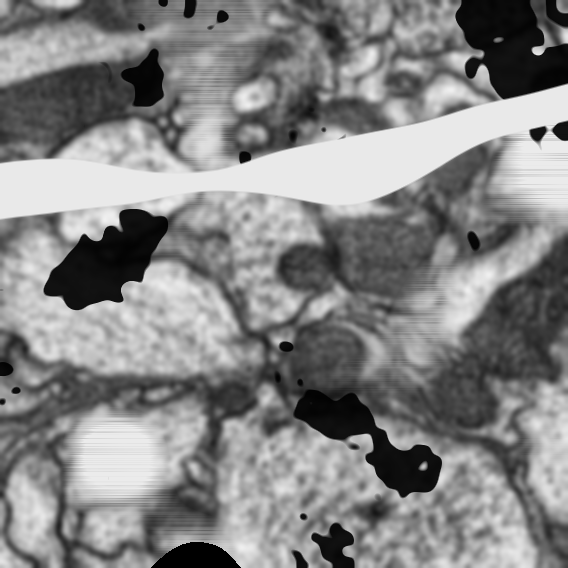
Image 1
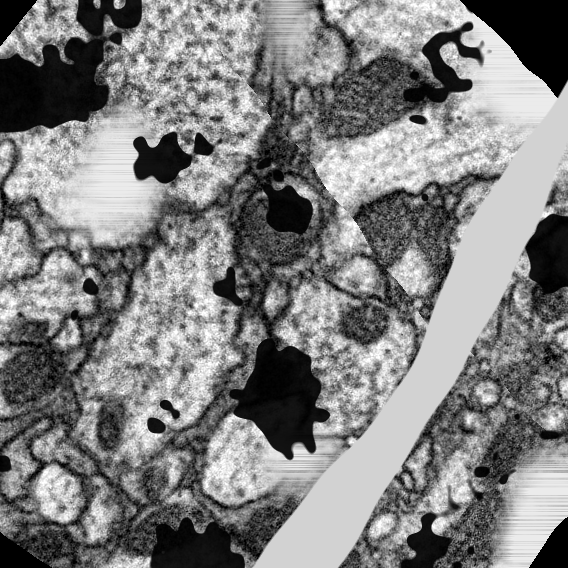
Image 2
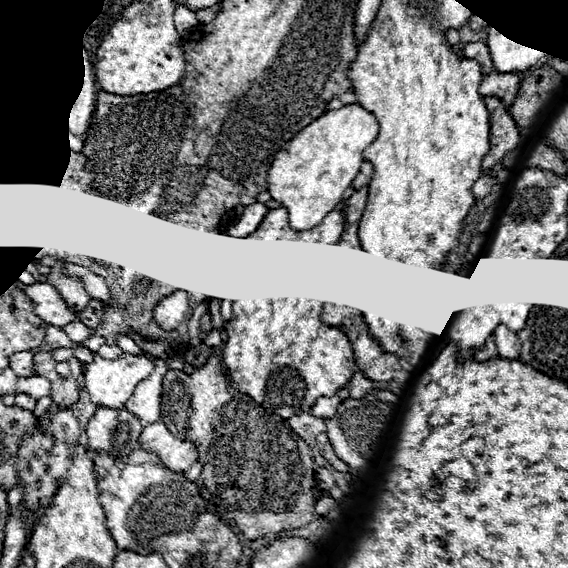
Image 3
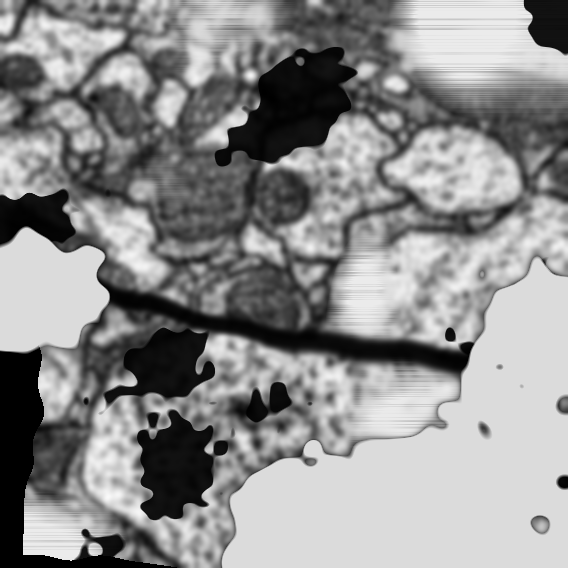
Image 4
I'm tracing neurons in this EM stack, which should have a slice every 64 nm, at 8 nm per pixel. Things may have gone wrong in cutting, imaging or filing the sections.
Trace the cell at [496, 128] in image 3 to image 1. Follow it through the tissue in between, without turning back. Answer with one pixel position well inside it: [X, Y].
[30, 374]

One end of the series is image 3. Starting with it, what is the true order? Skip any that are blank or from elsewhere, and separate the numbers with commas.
3, 1, 4, 2

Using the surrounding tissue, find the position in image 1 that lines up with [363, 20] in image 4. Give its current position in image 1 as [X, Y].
[205, 6]

